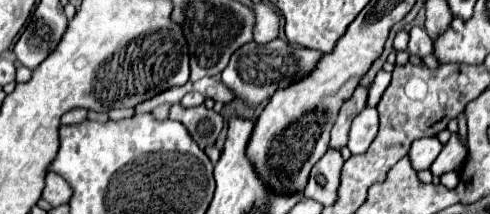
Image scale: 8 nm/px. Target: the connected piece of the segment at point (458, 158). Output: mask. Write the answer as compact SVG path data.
M454 132L444 150L440 152L440 156L430 166L430 170L434 176L442 176L444 172L456 170L466 160L466 156L468 156L468 142L460 138L460 132Z

